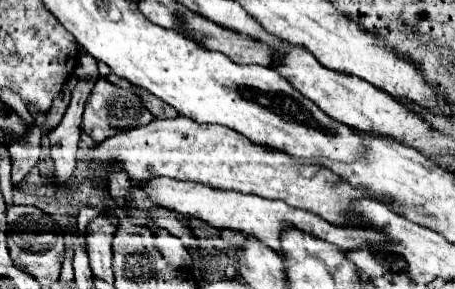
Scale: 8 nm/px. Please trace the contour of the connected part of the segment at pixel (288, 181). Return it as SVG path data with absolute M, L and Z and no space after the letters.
M189 117L177 119L153 119L149 125L135 127L117 133L103 143L89 147L89 161L85 161L91 171L91 181L95 189L103 191L109 183L111 169L127 173L131 185L145 187L157 177L169 177L177 181L207 185L217 191L237 191L251 193L265 199L281 199L287 205L313 211L333 225L349 225L345 221L345 201L349 197L369 197L361 189L337 181L329 169L321 169L317 161L301 161L287 153L279 153L271 147L257 145L245 135L223 127L223 125L201 125Z

